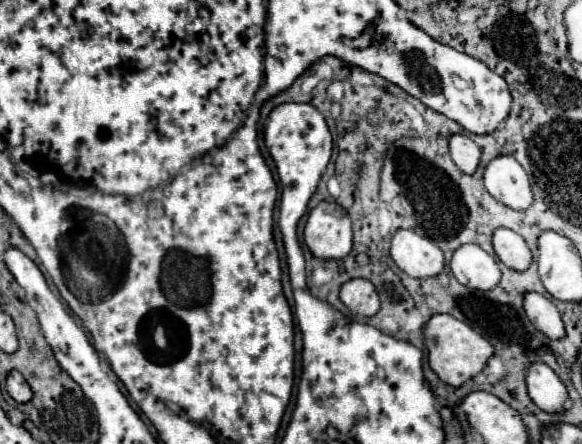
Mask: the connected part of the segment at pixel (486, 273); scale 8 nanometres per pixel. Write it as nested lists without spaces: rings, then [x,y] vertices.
[[[462,244],[454,252],[450,268],[456,280],[472,290],[492,290],[500,282],[496,260],[478,244]]]

